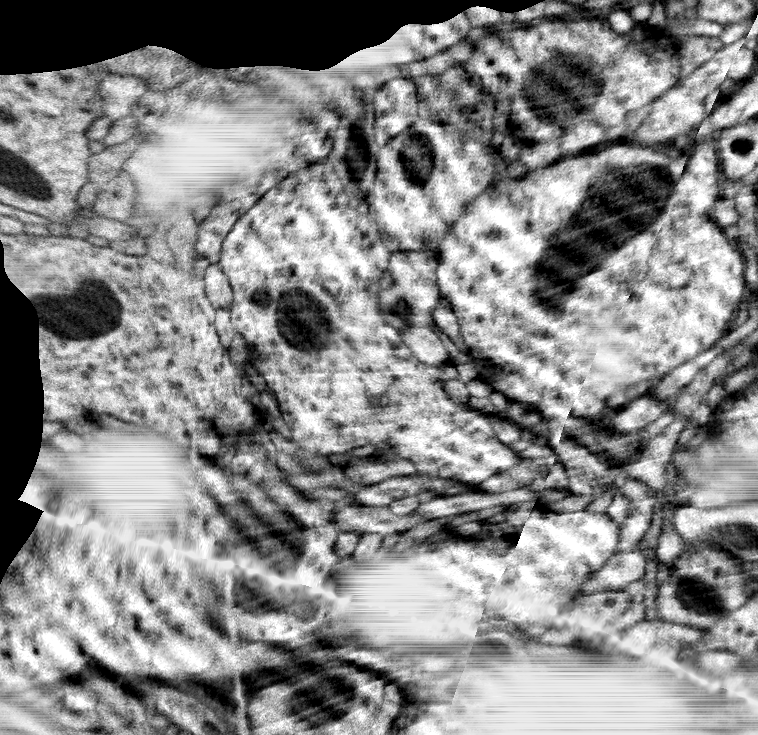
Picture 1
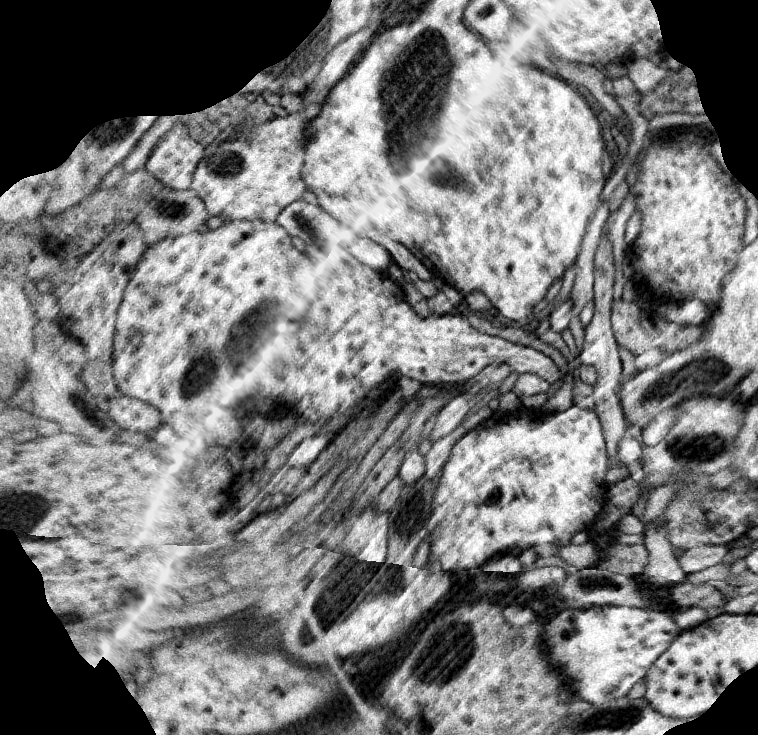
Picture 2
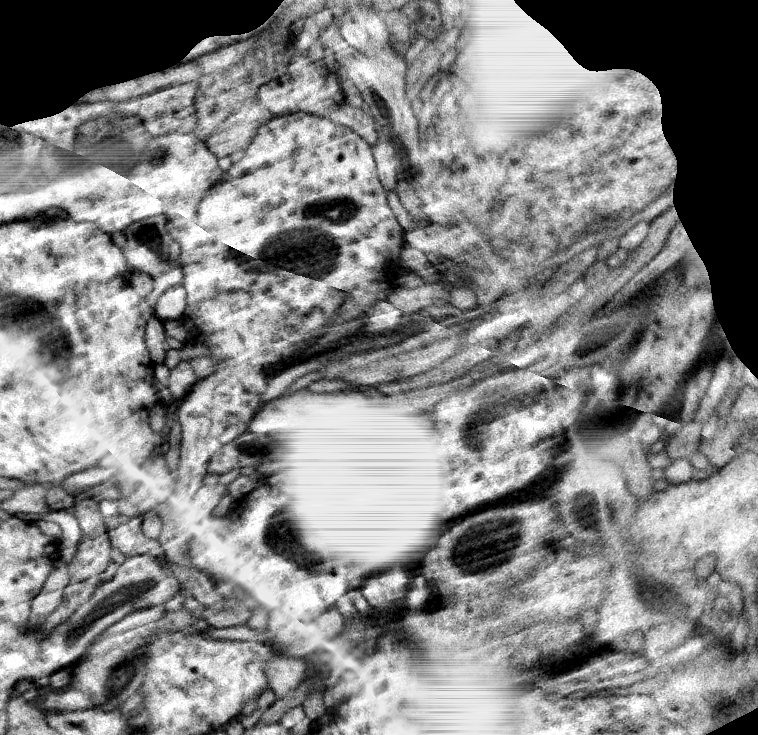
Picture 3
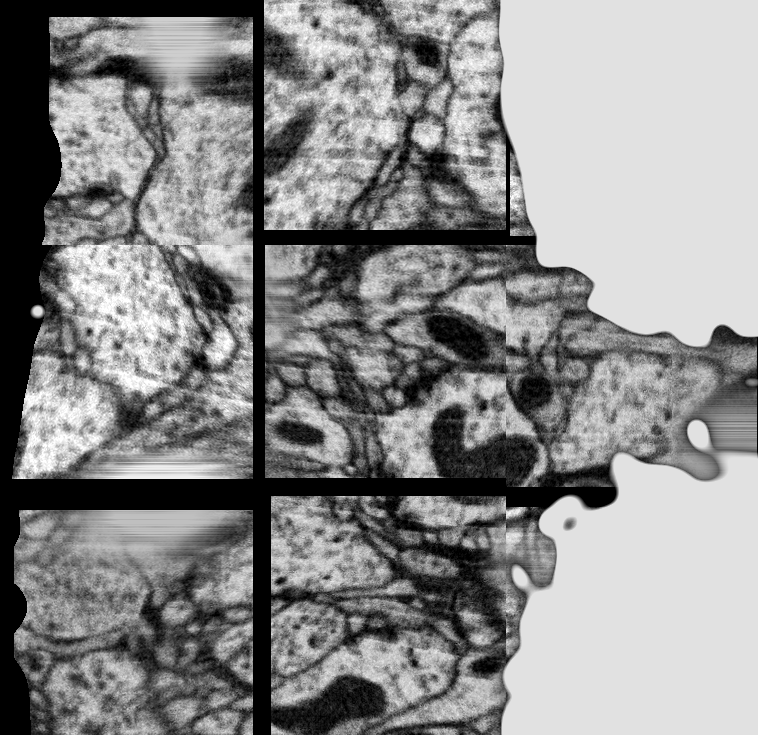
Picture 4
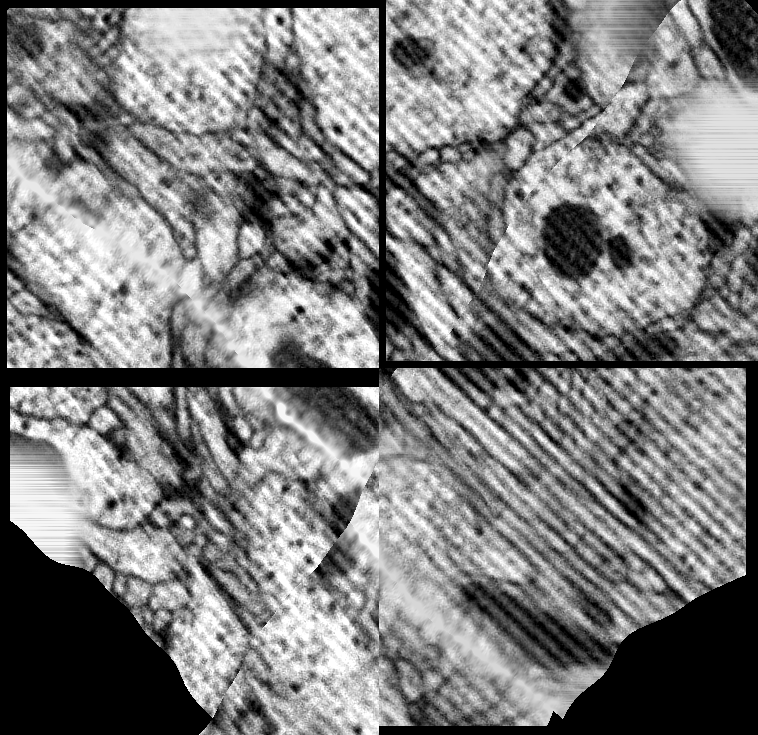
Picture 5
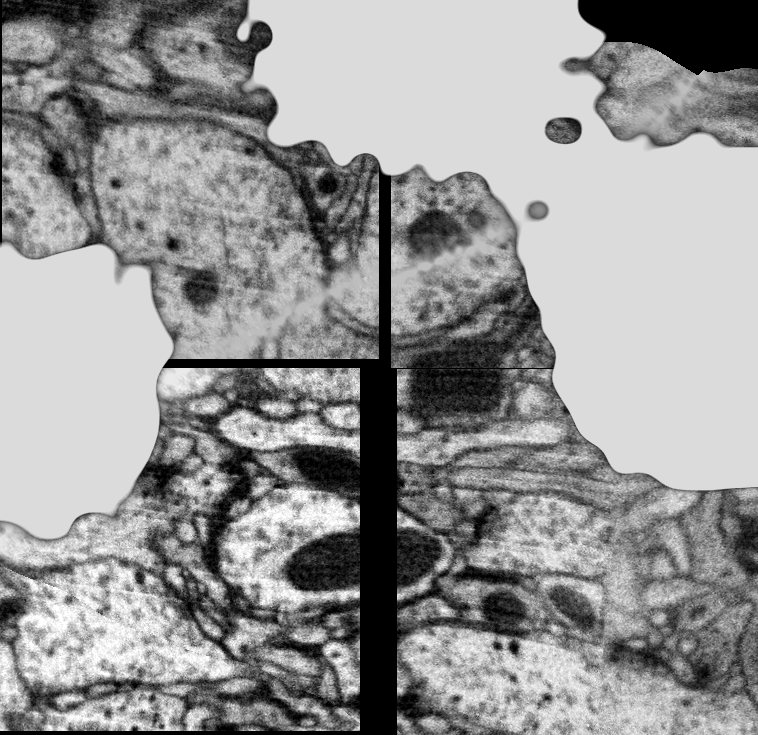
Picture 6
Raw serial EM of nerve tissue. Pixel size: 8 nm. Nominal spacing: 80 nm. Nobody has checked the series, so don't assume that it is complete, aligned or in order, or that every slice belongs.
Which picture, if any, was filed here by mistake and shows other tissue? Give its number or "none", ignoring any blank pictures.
none

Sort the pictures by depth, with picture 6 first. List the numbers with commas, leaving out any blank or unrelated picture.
6, 5, 4, 3, 2, 1

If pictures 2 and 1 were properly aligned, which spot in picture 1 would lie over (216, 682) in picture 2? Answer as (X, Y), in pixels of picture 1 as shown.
(115, 589)

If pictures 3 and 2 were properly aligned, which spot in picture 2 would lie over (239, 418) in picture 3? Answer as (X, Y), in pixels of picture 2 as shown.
(450, 371)

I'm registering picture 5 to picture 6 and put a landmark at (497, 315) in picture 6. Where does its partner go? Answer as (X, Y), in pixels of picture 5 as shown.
(573, 341)

